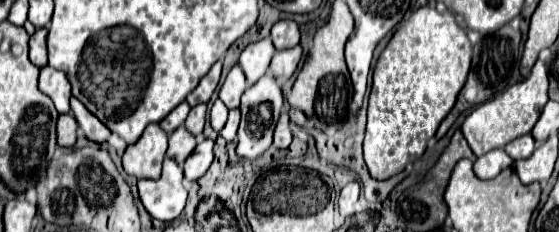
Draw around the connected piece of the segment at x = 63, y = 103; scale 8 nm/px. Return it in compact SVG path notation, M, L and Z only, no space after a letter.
M48 65L42 67L40 69L40 91L46 93L54 101L58 113L70 113L72 93L70 93L70 83L66 81L66 75L62 71L48 67Z

